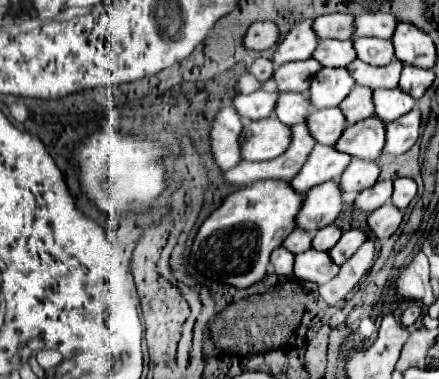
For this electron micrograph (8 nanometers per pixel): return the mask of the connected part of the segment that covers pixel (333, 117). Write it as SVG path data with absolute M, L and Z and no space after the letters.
M340 108L314 110L308 118L308 128L320 144L336 144L338 136L346 128L346 118L342 116Z

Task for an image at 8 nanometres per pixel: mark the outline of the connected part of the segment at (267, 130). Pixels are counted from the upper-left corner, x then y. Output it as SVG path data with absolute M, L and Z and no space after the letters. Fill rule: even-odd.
M270 116L256 122L248 122L248 130L244 130L242 156L250 162L272 160L286 152L288 146L290 126L282 124L276 116Z

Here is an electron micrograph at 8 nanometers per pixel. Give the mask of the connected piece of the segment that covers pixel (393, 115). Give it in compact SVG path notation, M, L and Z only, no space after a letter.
M378 88L374 92L374 102L376 116L380 116L384 122L392 122L416 106L416 100L400 88Z

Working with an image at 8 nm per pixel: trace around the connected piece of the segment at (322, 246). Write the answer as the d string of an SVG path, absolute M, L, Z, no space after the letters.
M330 224L326 228L322 228L316 236L314 236L314 248L316 250L330 250L342 236L342 228L336 224Z

